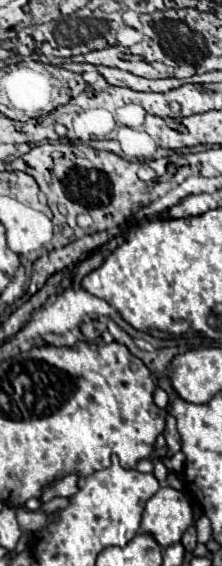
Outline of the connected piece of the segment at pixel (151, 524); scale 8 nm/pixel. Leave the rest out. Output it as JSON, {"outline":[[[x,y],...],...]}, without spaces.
{"outline":[[[163,486],[155,496],[149,498],[141,530],[151,534],[159,546],[167,548],[181,542],[183,532],[193,524],[193,512],[183,492]]]}

